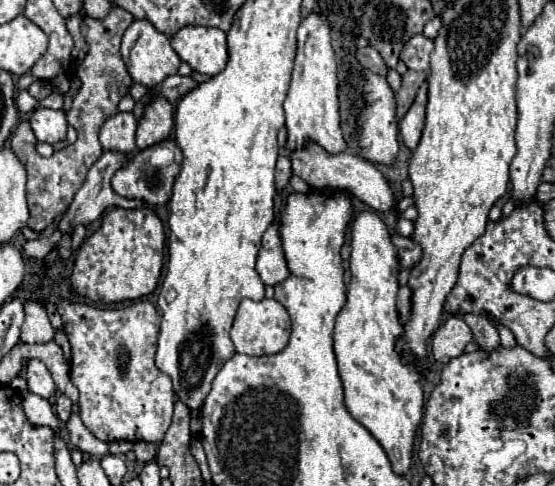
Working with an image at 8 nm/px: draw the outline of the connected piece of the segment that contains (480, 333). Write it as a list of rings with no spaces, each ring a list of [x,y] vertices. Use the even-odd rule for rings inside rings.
[[[466,313],[462,315],[462,319],[470,325],[472,333],[474,333],[474,341],[484,347],[484,349],[494,349],[500,343],[498,337],[498,329],[488,321],[488,317],[478,315],[478,313]]]

